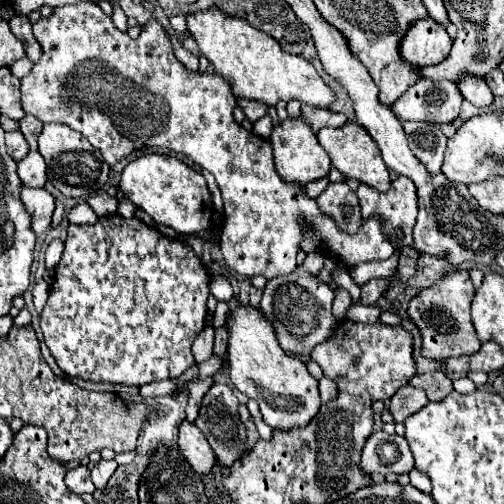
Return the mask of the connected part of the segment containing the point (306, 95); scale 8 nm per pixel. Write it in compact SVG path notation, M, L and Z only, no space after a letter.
M220 8L194 12L186 18L186 22L188 30L198 42L200 52L232 86L236 98L260 100L266 106L276 106L280 100L298 100L300 104L310 104L316 108L328 108L336 100L334 90L314 70L312 62L302 56L292 56L284 52L272 36L248 26L246 20L224 16L218 10Z

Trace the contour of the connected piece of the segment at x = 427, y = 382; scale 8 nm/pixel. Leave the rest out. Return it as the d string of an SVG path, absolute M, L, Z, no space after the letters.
M428 372L428 374L418 374L410 380L410 386L422 388L428 396L430 402L440 402L444 400L454 388L452 380L444 372Z

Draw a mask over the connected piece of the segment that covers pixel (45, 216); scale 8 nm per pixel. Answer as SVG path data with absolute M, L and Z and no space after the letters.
M22 186L20 200L32 218L32 230L36 234L46 232L50 228L50 220L54 212L54 196L44 188Z

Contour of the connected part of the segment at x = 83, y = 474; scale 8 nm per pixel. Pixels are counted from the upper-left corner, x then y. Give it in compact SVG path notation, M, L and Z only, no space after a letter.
M74 466L66 472L66 486L74 494L84 494L84 492L94 492L94 484L90 480L90 470L86 466Z

